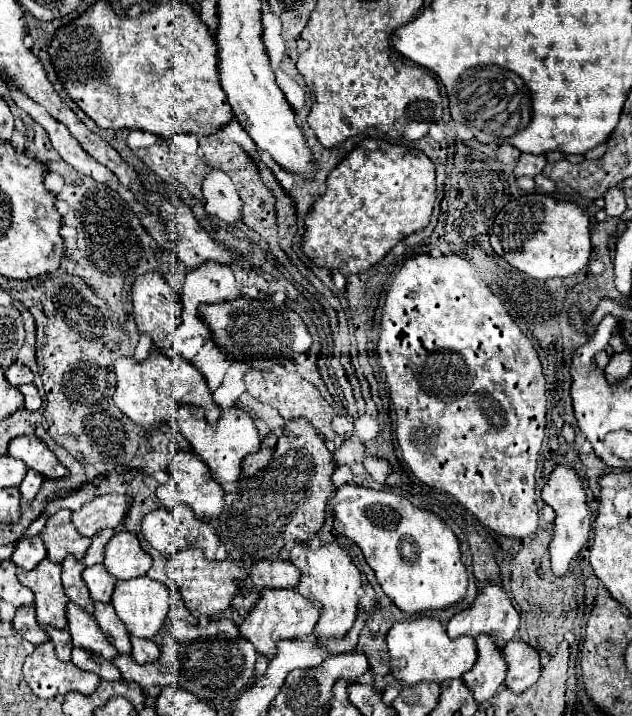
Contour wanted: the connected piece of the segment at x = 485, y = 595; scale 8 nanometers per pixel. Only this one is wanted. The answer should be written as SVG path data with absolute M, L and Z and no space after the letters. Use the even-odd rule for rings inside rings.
M487 578L483 582L483 586L479 588L475 600L463 608L461 612L457 612L449 622L447 622L447 634L451 638L457 636L479 636L479 634L493 634L497 636L497 646L505 646L517 632L519 628L519 610L513 604L513 598L505 592L505 588L495 582L493 578Z

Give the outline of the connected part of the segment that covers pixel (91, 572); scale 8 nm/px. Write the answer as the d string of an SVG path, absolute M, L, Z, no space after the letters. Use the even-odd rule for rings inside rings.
M103 564L89 566L83 570L83 580L91 592L91 598L95 602L109 602L117 584L117 578L113 578Z

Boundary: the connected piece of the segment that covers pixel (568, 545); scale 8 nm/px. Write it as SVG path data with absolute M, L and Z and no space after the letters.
M555 466L555 470L551 472L549 480L543 486L541 498L545 504L553 506L557 518L555 518L555 536L551 540L551 566L553 572L557 576L565 574L571 566L571 562L575 560L575 556L579 554L579 550L585 546L585 542L589 540L589 532L591 532L591 518L593 518L593 510L589 508L587 502L587 490L583 486L583 478L581 474L571 468L571 466Z

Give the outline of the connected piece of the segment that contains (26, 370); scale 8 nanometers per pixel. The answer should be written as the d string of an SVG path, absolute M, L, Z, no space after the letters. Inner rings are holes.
M15 362L11 364L7 370L5 370L5 378L9 380L9 384L13 386L19 386L19 384L29 384L33 382L33 372L29 366L21 364L21 362Z

